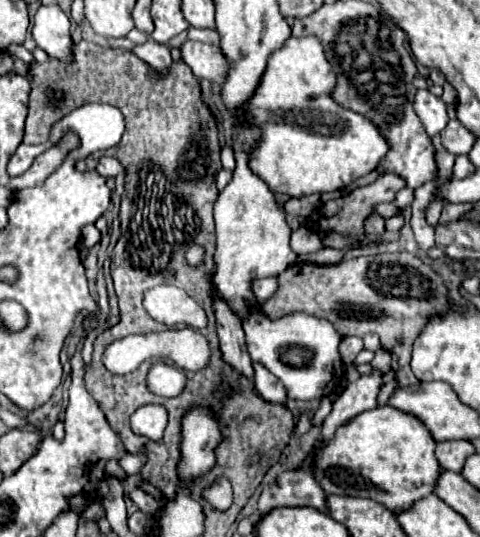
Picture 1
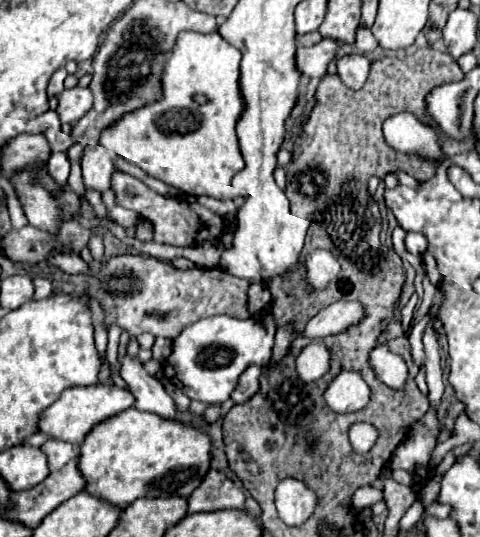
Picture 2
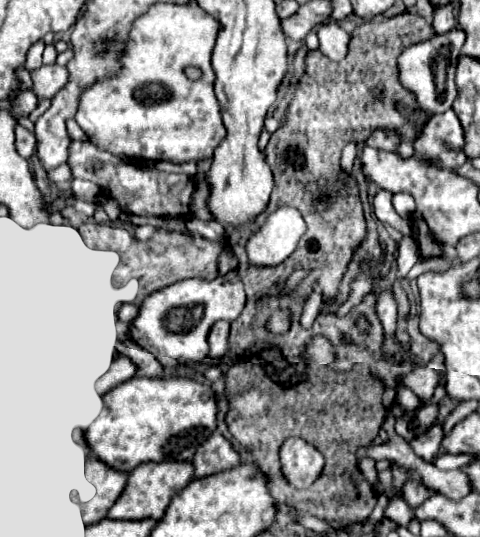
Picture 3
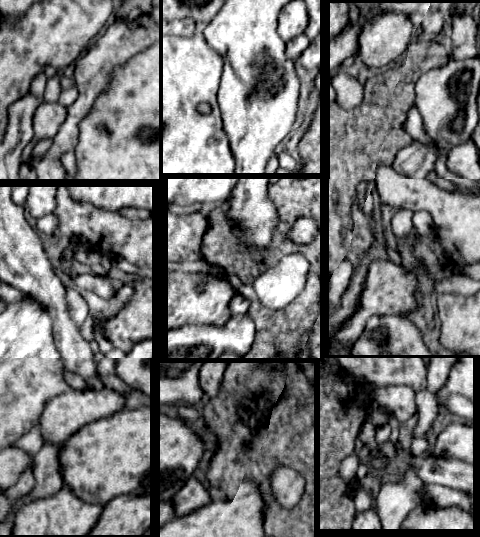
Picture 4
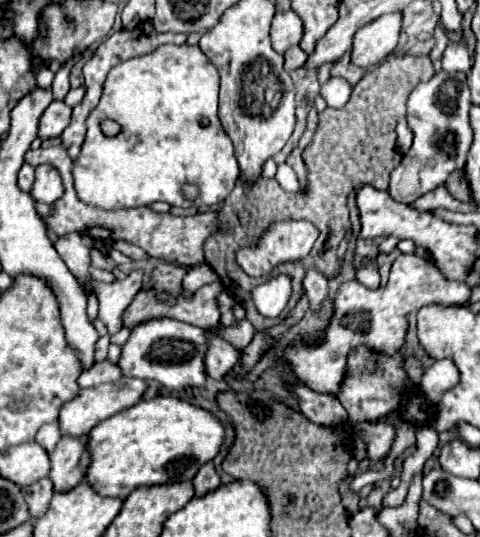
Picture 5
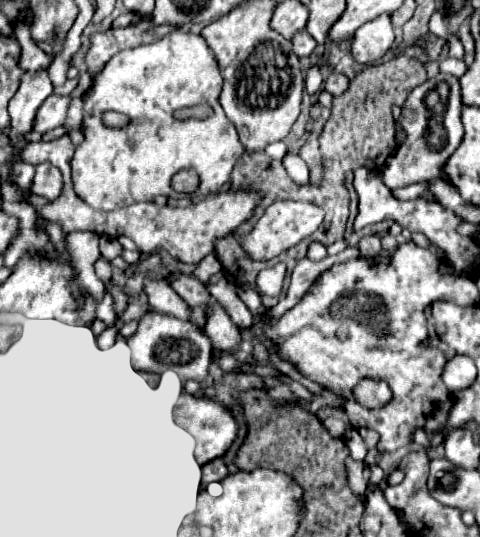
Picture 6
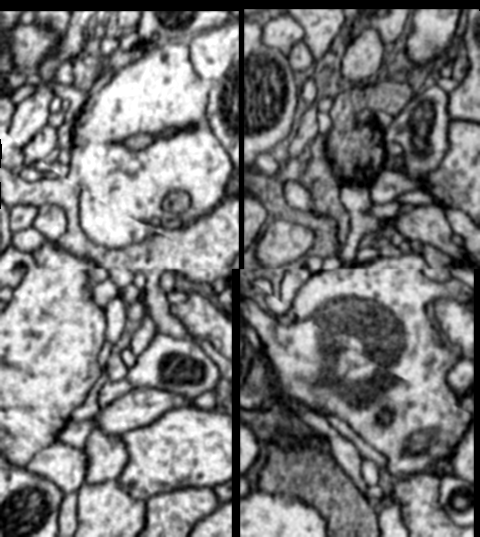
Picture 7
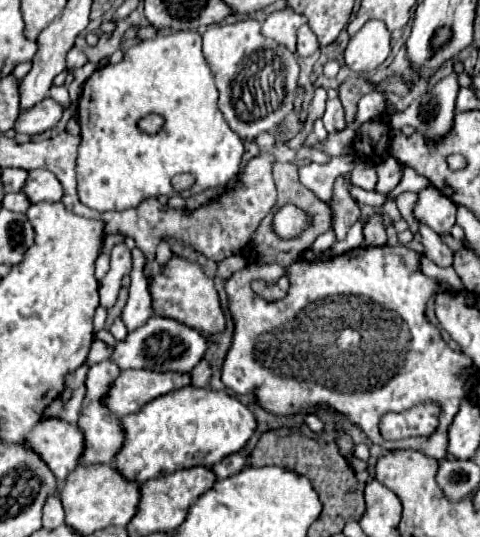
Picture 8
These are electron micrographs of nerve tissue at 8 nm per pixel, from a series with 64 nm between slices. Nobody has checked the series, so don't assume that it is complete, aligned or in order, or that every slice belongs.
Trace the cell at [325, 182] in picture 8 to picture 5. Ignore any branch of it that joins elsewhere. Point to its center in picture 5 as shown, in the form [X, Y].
[286, 177]

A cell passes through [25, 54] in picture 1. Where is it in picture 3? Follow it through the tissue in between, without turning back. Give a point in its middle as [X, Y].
[428, 69]

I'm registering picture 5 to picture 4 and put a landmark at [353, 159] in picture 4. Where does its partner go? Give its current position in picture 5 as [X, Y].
[346, 159]

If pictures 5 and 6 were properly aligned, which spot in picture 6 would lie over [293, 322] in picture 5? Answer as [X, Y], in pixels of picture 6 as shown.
[296, 299]

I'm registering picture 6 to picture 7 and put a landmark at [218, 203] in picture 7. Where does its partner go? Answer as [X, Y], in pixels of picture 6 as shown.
[228, 182]

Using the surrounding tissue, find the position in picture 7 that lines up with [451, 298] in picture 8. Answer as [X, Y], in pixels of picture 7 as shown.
[449, 297]

